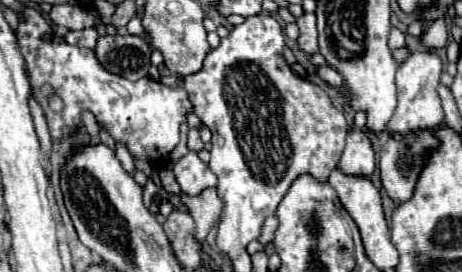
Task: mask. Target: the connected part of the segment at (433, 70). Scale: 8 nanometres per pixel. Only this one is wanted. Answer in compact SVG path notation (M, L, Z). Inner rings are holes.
M425 50L425 52L413 52L397 70L397 98L399 104L393 112L393 118L389 122L387 132L395 134L409 134L411 130L423 130L423 128L435 128L445 122L445 114L441 108L441 100L437 96L437 86L441 78L443 62L437 56L435 50Z

